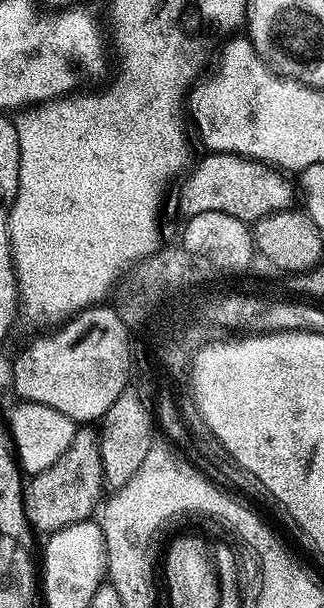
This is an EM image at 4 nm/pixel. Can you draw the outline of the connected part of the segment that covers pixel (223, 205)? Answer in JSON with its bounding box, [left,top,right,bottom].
[178,152,296,222]

